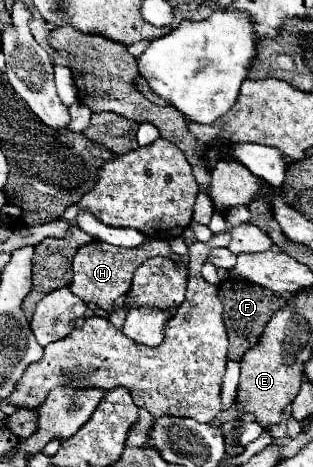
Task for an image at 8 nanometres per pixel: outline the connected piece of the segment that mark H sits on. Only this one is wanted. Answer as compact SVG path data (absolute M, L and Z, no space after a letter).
M146 239L146 243L138 245L136 249L124 249L124 247L114 247L102 241L92 241L80 247L72 259L74 279L70 283L70 291L78 295L84 303L94 303L102 311L112 315L118 299L130 291L134 271L152 257L170 257L170 255L172 251L168 247L168 241L160 241L160 239Z

